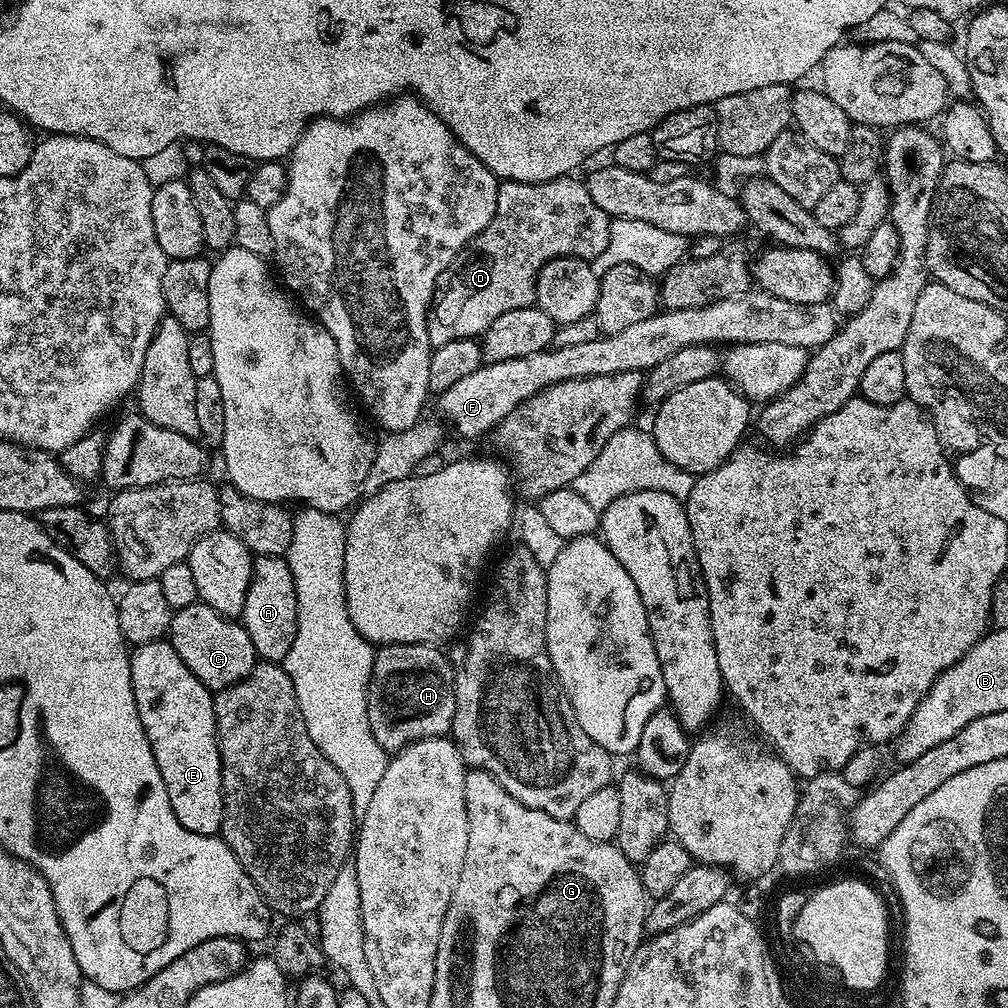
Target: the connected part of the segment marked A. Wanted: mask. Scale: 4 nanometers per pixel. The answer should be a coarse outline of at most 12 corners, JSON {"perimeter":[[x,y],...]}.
{"perimeter":[[256,556],[242,623],[264,662],[283,662],[298,630],[294,574]]}

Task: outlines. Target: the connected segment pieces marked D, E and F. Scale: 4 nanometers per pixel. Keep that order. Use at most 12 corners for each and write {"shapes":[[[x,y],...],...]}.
{"shapes":[[[571,175],[505,180],[452,259],[433,348],[536,302],[556,256],[595,260],[612,220]],[[167,639],[131,649],[142,730],[178,822],[217,835],[213,693]],[[763,290],[658,310],[579,346],[481,363],[439,393],[460,436],[546,386],[643,373],[694,344],[834,338],[831,303]]]}

